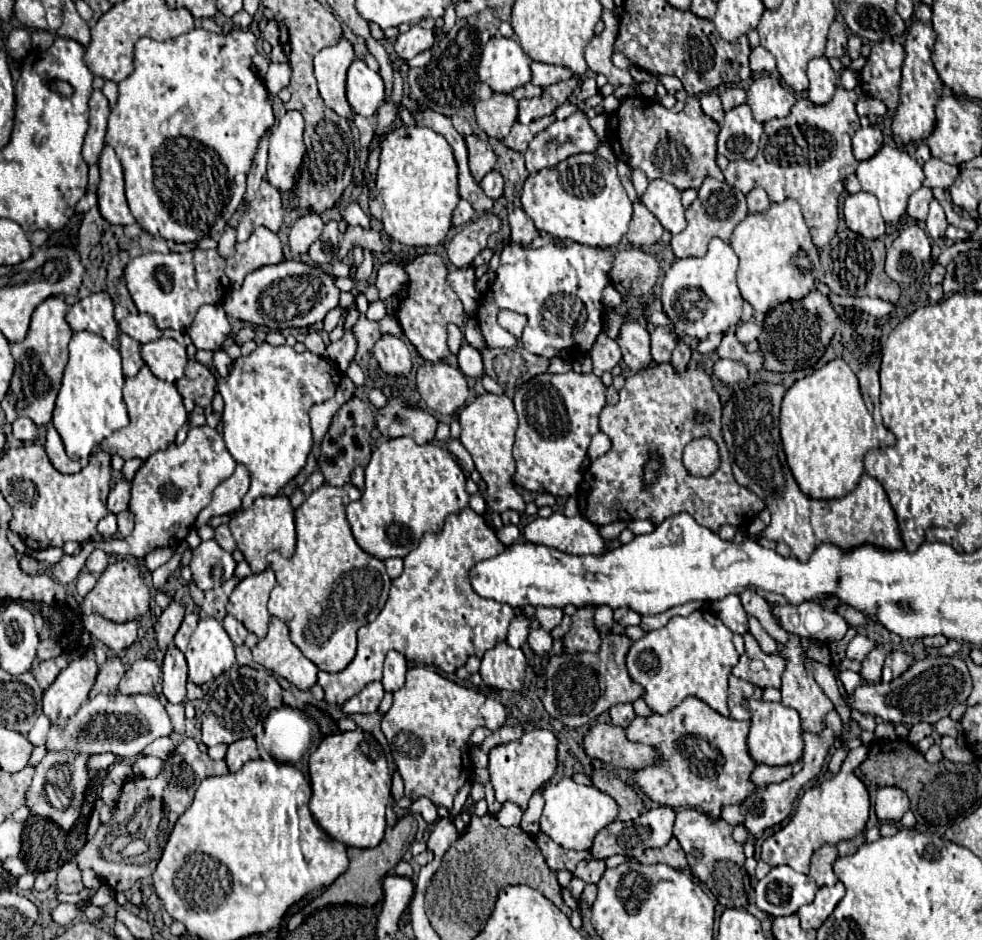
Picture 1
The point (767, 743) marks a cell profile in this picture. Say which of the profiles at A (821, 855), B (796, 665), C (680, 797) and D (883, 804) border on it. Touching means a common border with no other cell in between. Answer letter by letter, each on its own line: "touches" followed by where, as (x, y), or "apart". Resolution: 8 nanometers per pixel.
A: apart
B: touches (797, 712)
C: touches (747, 745)
D: apart

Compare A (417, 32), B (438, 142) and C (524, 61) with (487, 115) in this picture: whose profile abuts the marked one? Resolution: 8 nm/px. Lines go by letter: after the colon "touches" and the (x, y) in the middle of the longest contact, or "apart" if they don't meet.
A: apart
B: apart
C: touches (502, 93)

